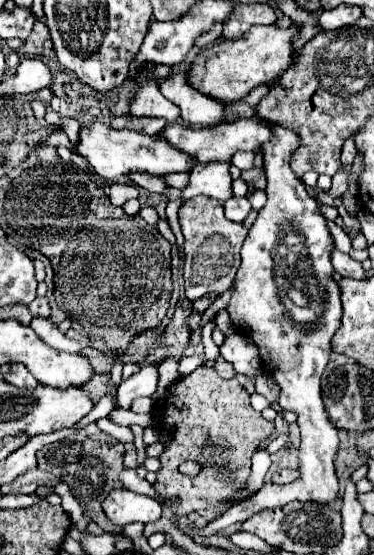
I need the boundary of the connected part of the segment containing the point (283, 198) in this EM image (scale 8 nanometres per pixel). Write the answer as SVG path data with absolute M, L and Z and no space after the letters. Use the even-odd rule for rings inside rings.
M269 123L269 129L273 133L271 141L261 145L265 173L267 173L267 203L259 211L257 221L253 223L243 249L241 249L241 267L233 281L233 295L229 299L227 311L231 317L231 323L235 329L247 329L247 335L257 343L259 355L265 365L269 364L269 371L277 385L281 387L279 405L281 409L289 409L297 413L297 425L301 429L301 447L299 447L299 479L287 485L273 485L265 483L259 493L245 499L241 505L235 505L229 509L223 517L227 525L241 523L253 513L259 513L261 509L273 509L291 501L317 501L317 503L331 503L337 497L339 485L337 475L333 469L333 455L339 447L337 429L331 425L327 411L321 401L321 385L319 379L325 371L325 365L331 355L331 339L341 323L341 289L337 281L333 279L333 265L331 265L331 251L335 249L333 237L327 227L327 219L323 219L317 201L309 195L307 187L301 183L301 179L293 173L289 161L291 155L299 147L297 133L277 125Z

